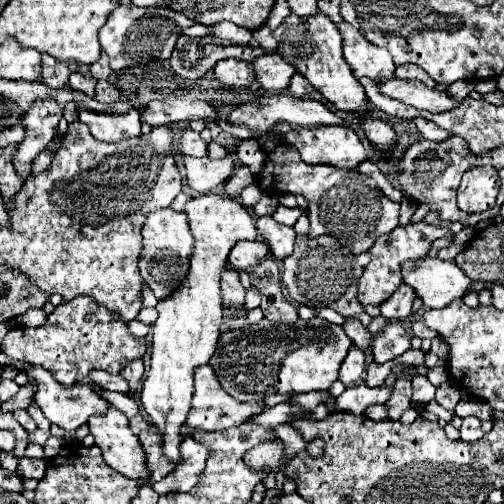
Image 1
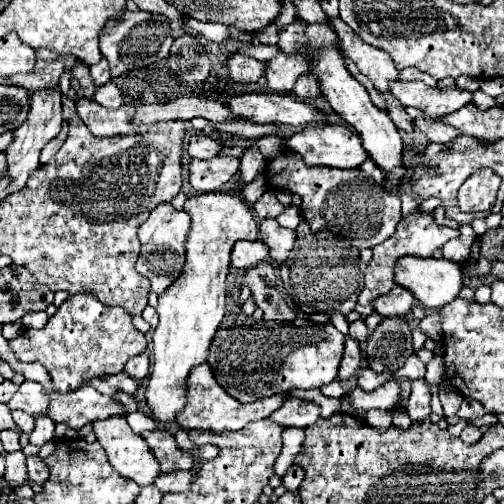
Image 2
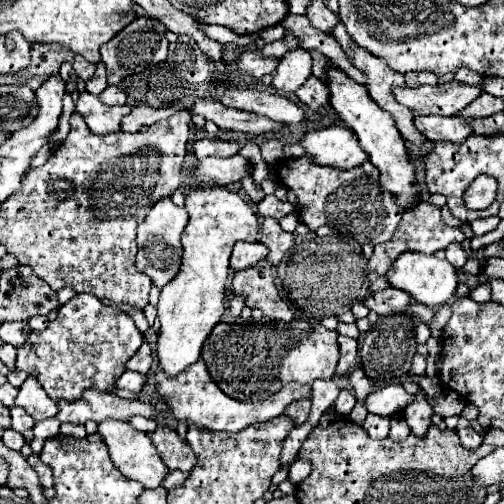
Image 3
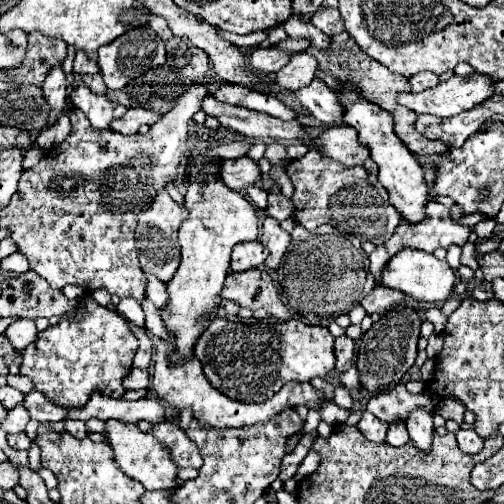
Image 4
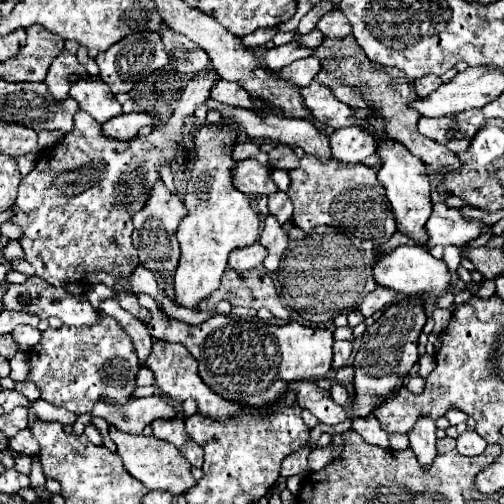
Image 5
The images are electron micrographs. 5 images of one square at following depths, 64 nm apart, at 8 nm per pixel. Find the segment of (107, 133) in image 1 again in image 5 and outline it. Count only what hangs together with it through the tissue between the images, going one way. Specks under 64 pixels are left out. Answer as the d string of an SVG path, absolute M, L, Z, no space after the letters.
M98 78L74 82L70 88L70 96L78 102L80 110L88 112L98 124L104 124L110 118L122 114L122 106L116 102L114 94Z

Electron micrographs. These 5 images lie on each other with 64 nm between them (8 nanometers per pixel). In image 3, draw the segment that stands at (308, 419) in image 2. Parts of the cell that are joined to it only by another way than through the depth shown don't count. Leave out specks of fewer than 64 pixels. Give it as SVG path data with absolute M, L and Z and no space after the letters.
M296 400L296 402L292 402L284 410L284 416L288 416L290 420L294 420L296 426L302 426L308 420L308 416L310 416L310 408L312 408L312 402L310 400L300 400L300 402Z

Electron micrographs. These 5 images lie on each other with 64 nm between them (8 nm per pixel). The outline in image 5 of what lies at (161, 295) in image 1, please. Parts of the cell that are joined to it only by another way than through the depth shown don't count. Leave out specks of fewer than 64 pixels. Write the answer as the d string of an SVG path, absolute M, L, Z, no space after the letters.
M158 180L156 188L152 188L152 196L148 198L148 204L144 206L144 210L136 212L134 216L132 240L136 244L138 258L144 268L152 270L158 276L166 276L166 278L172 276L172 272L176 272L178 258L180 258L176 228L184 216L186 216L186 206L182 204L182 200L170 194L170 190L162 184L162 180Z

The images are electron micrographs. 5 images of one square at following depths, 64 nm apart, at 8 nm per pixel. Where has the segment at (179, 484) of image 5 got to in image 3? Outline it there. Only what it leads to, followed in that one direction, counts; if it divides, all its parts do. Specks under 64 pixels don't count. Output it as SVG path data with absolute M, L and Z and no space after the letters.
M104 420L104 422L98 424L98 434L100 434L102 442L108 446L114 466L126 478L140 482L144 488L158 488L160 486L164 476L168 474L168 468L164 468L164 462L160 460L160 454L156 452L154 444L148 440L148 436L144 432L134 430L124 420Z

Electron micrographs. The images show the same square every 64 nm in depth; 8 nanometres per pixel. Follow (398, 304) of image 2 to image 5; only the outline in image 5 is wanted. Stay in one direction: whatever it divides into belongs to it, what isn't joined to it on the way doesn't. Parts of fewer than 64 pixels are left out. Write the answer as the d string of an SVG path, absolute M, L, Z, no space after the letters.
M376 286L374 292L370 292L368 296L364 296L364 300L362 300L362 304L360 304L358 310L368 318L368 316L372 316L378 310L386 310L396 300L398 300L398 294L394 290L384 288L384 286Z

